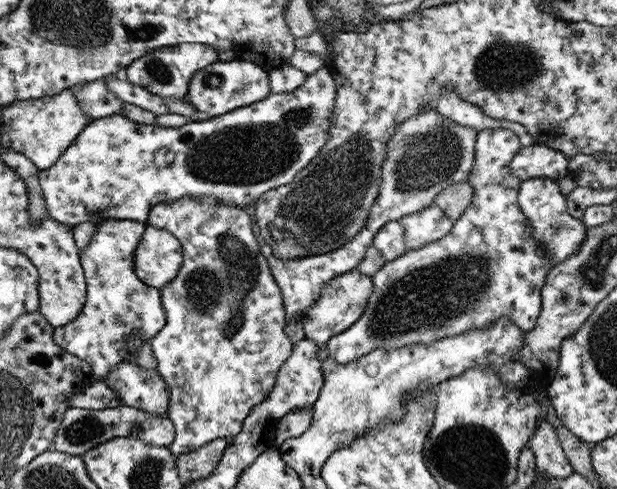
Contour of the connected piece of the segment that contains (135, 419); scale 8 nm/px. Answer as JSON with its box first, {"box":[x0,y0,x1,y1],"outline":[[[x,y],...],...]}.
{"box":[53,406,174,456],"outline":[[[131,406],[109,407],[101,410],[71,408],[64,412],[55,431],[53,451],[80,456],[96,445],[115,437],[131,437],[157,447],[167,447],[174,438],[174,428],[166,417],[149,417],[146,411]]]}

